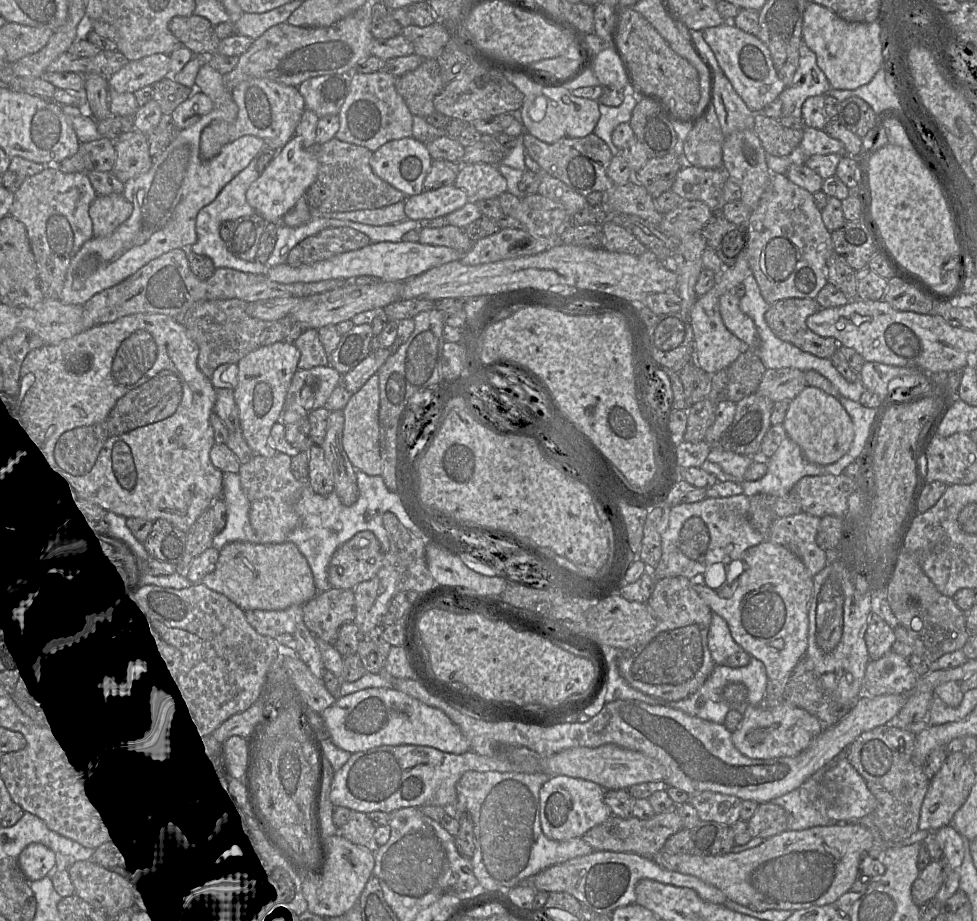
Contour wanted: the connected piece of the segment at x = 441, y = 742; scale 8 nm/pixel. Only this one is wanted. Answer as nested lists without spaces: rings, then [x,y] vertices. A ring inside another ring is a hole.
[[[366,688],[339,697],[321,716],[332,742],[352,754],[382,745],[429,746],[453,754],[470,750],[459,727],[442,710],[394,688]]]

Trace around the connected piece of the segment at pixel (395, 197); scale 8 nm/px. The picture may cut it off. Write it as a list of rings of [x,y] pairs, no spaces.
[[[336,138],[316,147],[317,180],[328,189],[328,197],[321,203],[318,211],[328,213],[378,209],[405,201],[407,197],[404,193],[373,173],[369,163],[372,153],[363,146],[342,142]]]

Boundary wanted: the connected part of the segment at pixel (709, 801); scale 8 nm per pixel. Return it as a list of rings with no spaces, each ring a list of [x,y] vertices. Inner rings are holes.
[[[703,791],[689,796],[688,802],[696,809],[701,821],[731,826],[740,819],[742,800],[733,795]]]

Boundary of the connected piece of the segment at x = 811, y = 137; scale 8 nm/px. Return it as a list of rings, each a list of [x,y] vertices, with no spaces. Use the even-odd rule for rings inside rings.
[[[806,126],[802,131],[803,138],[795,152],[791,155],[800,156],[800,158],[804,159],[813,155],[846,155],[843,143],[829,136],[824,130]]]

